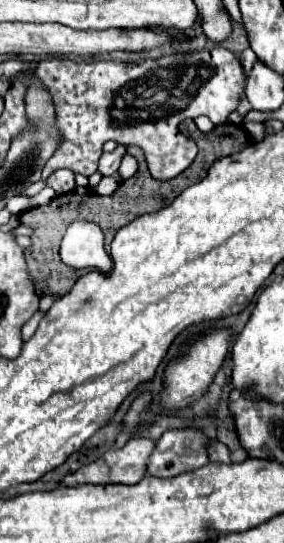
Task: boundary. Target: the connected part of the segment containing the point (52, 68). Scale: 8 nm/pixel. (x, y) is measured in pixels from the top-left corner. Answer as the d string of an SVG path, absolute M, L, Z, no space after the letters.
M223 47L203 49L189 55L169 55L145 63L115 63L115 61L69 61L69 59L47 59L37 61L33 73L43 83L43 89L49 91L55 107L55 127L61 131L61 141L57 151L43 167L43 179L47 179L55 169L71 169L89 177L97 171L103 143L115 139L123 145L139 145L147 153L147 165L155 179L167 181L185 171L197 156L198 147L194 140L179 130L179 123L185 119L195 119L207 115L215 125L227 121L229 113L237 109L239 93L245 87L243 67L239 65L237 55Z

